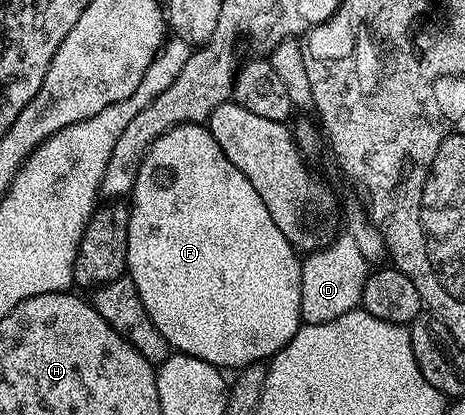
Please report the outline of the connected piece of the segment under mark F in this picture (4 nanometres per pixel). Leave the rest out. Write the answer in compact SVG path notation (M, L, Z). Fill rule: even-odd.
M204 123L178 124L164 133L150 147L138 170L138 178L131 193L129 210L129 233L127 234L127 262L125 267L128 276L135 282L135 290L139 290L139 298L151 314L151 322L159 326L159 334L167 338L170 349L185 352L195 358L203 358L203 362L213 364L222 370L240 370L248 364L259 364L268 361L276 352L283 350L287 342L302 326L300 310L300 276L302 261L299 253L287 238L283 238L283 230L275 226L275 218L267 214L267 206L263 206L263 198L251 182L236 166L219 150L219 142L210 134Z

